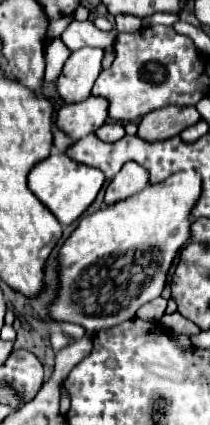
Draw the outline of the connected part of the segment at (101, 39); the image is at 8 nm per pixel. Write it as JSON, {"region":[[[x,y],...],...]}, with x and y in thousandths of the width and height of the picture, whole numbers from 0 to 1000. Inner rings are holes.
{"region":[[[352,42],[324,56],[324,66],[295,75],[295,94],[352,122],[352,118],[400,113],[410,104],[495,104],[495,113],[505,108],[533,108],[543,94],[552,94],[552,80],[562,80],[552,71],[533,71],[533,80],[495,80],[486,71],[467,71],[448,61],[448,52],[429,52],[429,47],[371,52]]]}

